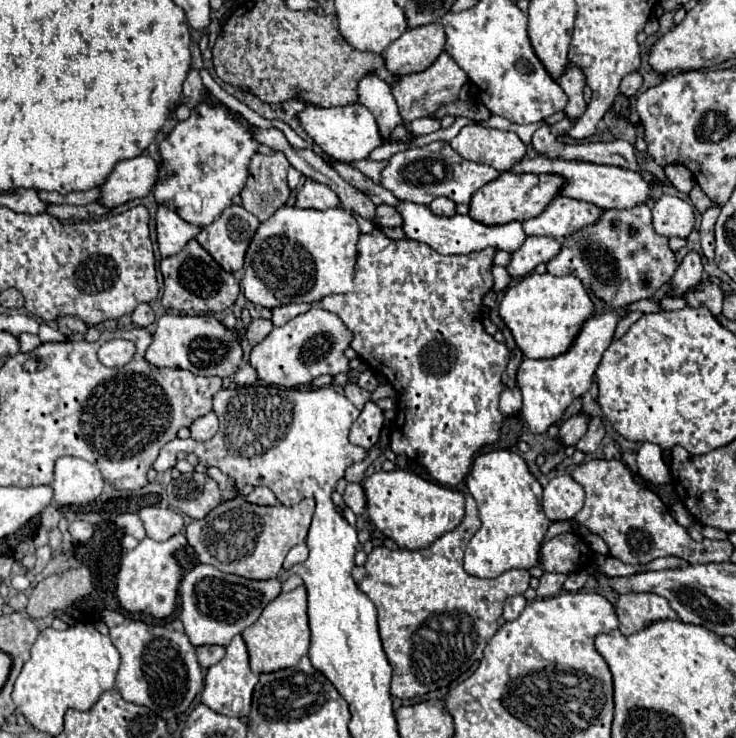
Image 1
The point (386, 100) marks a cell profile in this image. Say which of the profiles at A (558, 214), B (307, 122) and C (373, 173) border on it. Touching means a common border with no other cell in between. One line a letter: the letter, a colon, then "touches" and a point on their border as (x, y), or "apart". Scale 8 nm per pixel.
A: apart
B: touches (376, 120)
C: apart

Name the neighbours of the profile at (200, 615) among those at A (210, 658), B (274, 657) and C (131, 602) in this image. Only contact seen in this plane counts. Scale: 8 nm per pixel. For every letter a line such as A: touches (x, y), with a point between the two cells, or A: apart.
A: touches (210, 644)
B: touches (260, 614)
C: touches (178, 592)

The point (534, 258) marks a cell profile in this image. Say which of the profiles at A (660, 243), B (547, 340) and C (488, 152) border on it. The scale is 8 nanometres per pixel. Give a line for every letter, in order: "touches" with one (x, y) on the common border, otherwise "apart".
A: touches (556, 254)
B: touches (523, 276)
C: apart

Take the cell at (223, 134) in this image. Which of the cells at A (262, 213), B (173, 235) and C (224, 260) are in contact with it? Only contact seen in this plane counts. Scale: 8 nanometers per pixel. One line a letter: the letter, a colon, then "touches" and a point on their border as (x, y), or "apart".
A: touches (247, 173)
B: touches (180, 216)
C: touches (217, 217)

